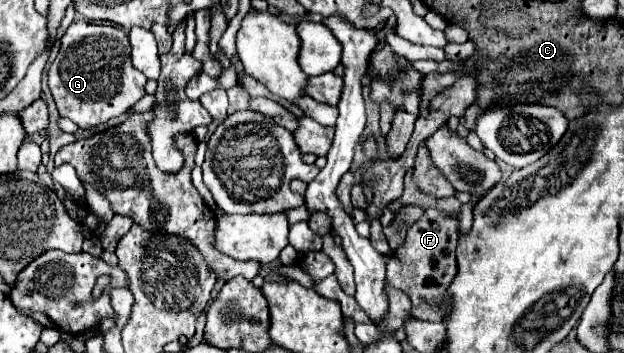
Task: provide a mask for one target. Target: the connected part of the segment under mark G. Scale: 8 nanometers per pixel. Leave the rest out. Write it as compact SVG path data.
M74 21L60 41L62 47L48 71L48 87L62 117L74 121L82 131L94 129L142 99L148 79L130 63L130 43L124 29Z

